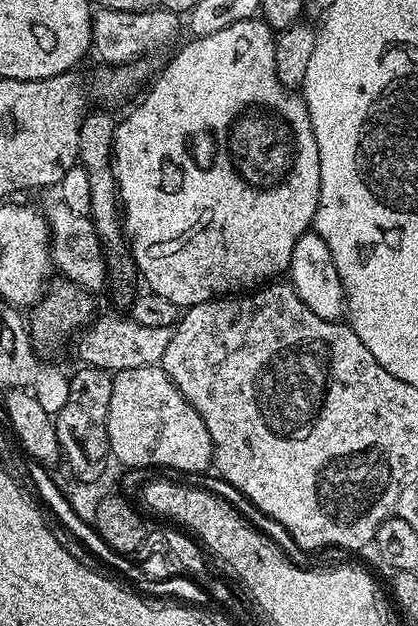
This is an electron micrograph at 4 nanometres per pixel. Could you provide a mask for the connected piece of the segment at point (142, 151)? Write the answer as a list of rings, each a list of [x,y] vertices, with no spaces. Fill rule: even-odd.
[[[248,17],[245,21],[239,23],[231,23],[231,27],[223,27],[223,31],[215,31],[206,37],[193,37],[189,42],[174,55],[169,61],[169,66],[156,77],[155,80],[148,86],[149,94],[126,115],[125,118],[116,122],[113,130],[113,172],[117,174],[117,191],[119,194],[119,205],[123,210],[123,228],[127,234],[129,242],[129,251],[133,255],[133,261],[137,264],[137,272],[140,280],[146,281],[148,288],[154,293],[163,295],[163,299],[171,299],[171,303],[175,303],[179,307],[188,307],[198,305],[204,301],[211,301],[218,297],[226,295],[237,295],[242,291],[253,291],[258,287],[264,286],[266,283],[272,282],[280,273],[284,274],[288,270],[293,252],[295,251],[295,243],[303,234],[310,232],[313,224],[313,216],[317,210],[319,203],[319,147],[315,143],[315,133],[311,127],[311,117],[305,106],[305,98],[300,92],[294,91],[292,88],[286,87],[279,79],[279,75],[275,71],[275,31],[267,22],[258,19],[257,17]]]

